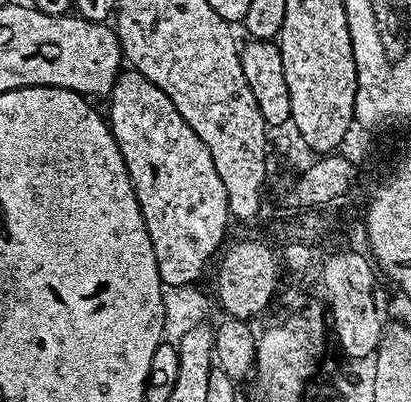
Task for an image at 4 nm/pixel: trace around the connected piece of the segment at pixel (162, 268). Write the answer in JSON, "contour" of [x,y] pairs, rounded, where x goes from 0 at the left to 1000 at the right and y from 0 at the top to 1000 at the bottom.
{"contour":[[[309,169],[304,177],[290,179],[287,192],[277,199],[277,216],[263,234],[265,251],[268,291],[263,281],[263,308],[268,326],[285,351],[297,393],[307,405],[307,420],[314,425],[316,450],[333,480],[333,500],[341,505],[343,530],[350,535],[353,560],[360,565],[363,592],[370,595],[372,619],[380,624],[382,672],[389,674],[392,699],[397,709],[457,709],[479,701],[479,689],[501,669],[501,647],[533,614],[562,542],[552,505],[552,478],[545,455],[535,448],[535,435],[526,428],[516,386],[509,383],[496,351],[477,336],[477,326],[467,326],[467,316],[457,316],[457,306],[448,306],[448,296],[438,286],[438,276],[428,276],[418,246],[409,246],[409,236],[399,236],[399,226],[389,226],[389,216],[380,216],[360,197],[350,197],[350,187],[341,187],[331,174]]]}

